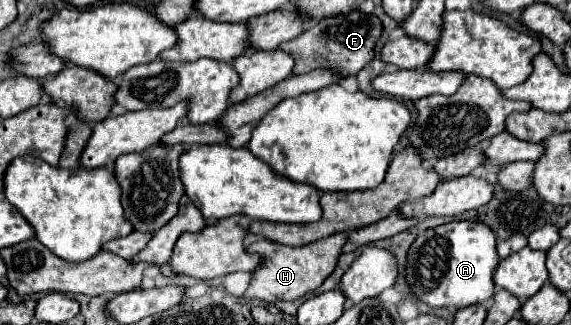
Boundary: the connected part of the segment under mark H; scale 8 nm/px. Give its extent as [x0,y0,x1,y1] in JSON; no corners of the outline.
[243,232,347,302]

